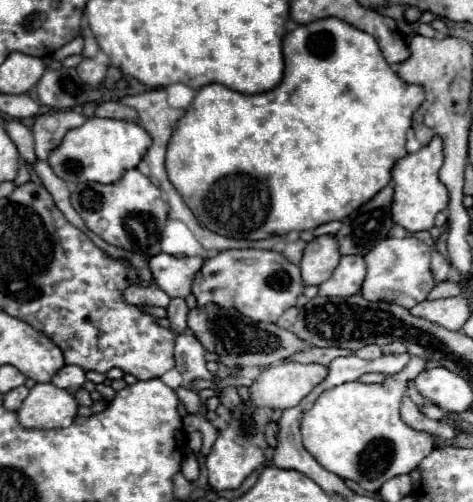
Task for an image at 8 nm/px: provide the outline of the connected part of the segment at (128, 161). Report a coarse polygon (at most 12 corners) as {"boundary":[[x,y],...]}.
{"boundary":[[88,118],[48,164],[64,182],[116,182],[152,138],[140,124]]}

